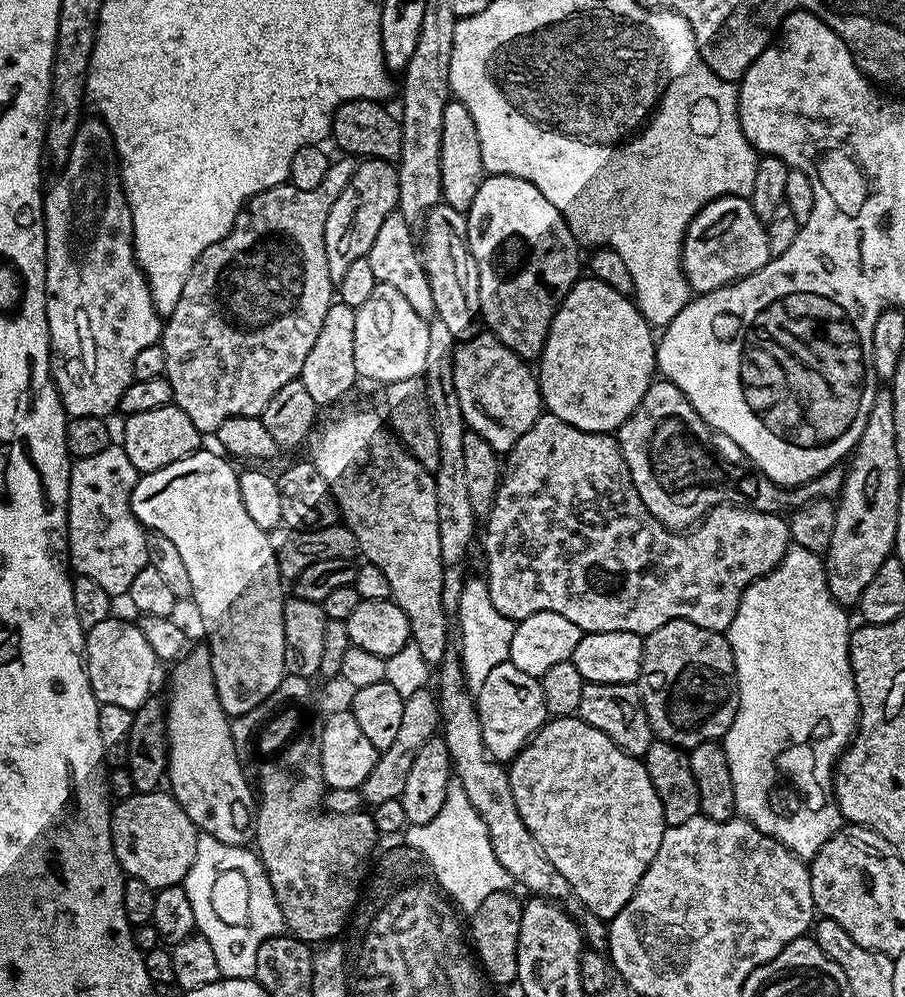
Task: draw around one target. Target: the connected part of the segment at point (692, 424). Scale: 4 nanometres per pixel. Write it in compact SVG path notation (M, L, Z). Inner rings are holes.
M663 378L653 379L634 414L622 422L614 435L622 450L622 458L626 458L638 498L642 498L646 510L650 510L658 522L673 530L687 530L699 524L709 509L720 504L734 503L759 512L776 512L784 507L791 510L811 500L839 497L844 485L844 472L839 467L828 469L806 484L785 490L761 472L743 472L727 464L712 449L713 429L708 427L698 410L694 410L686 394Z

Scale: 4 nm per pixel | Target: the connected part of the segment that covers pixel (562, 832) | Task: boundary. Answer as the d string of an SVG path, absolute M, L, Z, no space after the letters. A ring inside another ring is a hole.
M579 715L558 716L549 719L543 724L528 741L528 744L507 765L508 777L510 778L510 790L514 794L514 806L518 806L518 814L522 814L522 822L526 822L526 830L534 834L534 842L542 846L546 858L554 862L554 866L570 882L572 895L583 907L588 908L598 919L611 922L616 915L630 902L638 882L646 874L650 862L654 862L654 854L658 854L658 846L662 846L662 834L666 827L662 814L662 802L658 802L658 790L654 790L654 782L650 782L650 774L646 774L646 766L643 759L626 754L602 730L594 730L594 726L580 719Z

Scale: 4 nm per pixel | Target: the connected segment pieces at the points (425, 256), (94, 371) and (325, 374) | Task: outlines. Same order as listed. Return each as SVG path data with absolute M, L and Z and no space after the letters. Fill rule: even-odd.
M443 202L435 204L428 211L428 217L422 221L423 232L422 259L430 282L430 290L434 294L435 319L441 320L450 329L450 334L454 334L454 338L458 342L474 338L482 330L482 317L480 314L478 278L473 271L472 254L468 250L468 222L465 213L454 210L449 204Z
M88 118L81 119L80 125L78 126L78 134L74 138L74 142L70 146L70 154L66 158L66 162L59 169L60 177L53 182L52 185L47 185L44 194L44 229L46 230L46 318L48 319L48 337L50 338L50 371L52 372L52 381L56 383L56 393L60 396L60 401L64 407L65 412L68 413L69 417L74 416L102 416L105 418L111 417L111 412L114 413L120 407L120 399L122 394L126 390L126 386L132 384L132 371L134 370L134 358L138 358L138 354L141 350L146 350L146 346L157 343L162 335L162 317L157 312L154 302L152 301L152 291L148 285L148 280L144 276L144 271L141 270L140 264L136 260L136 252L132 248L132 219L130 218L130 206L126 202L124 197L124 187L120 185L120 174L118 171L118 161L116 158L116 147L112 141L112 135L110 130L104 125L103 120L99 118Z
M334 302L326 310L326 316L322 318L322 328L318 330L318 338L314 341L314 346L310 349L310 354L306 354L306 362L302 362L302 370L299 379L302 386L306 386L306 391L310 398L314 398L317 406L332 404L335 400L340 400L352 387L358 383L356 367L354 366L354 318L356 309L345 304Z

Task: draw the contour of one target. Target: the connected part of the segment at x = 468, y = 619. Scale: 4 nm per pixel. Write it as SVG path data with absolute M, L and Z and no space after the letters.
M465 579L462 598L458 605L460 612L460 648L458 655L464 671L464 681L468 683L468 691L475 693L482 690L482 682L486 682L490 670L494 666L509 663L511 638L514 636L517 621L498 614L494 602L490 602L490 590L487 579Z

